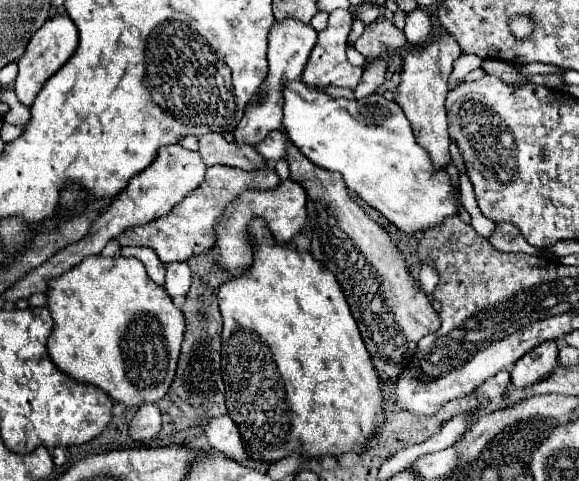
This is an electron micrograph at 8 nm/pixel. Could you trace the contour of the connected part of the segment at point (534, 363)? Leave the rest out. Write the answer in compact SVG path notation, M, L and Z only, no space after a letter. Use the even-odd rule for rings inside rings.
M542 342L542 346L536 346L530 350L530 354L524 354L512 368L512 384L516 388L530 386L538 382L540 378L546 378L554 366L558 364L558 346L554 342Z

